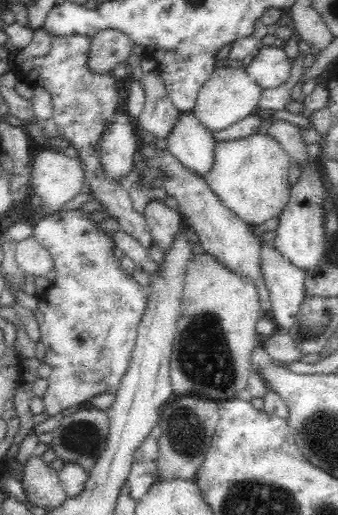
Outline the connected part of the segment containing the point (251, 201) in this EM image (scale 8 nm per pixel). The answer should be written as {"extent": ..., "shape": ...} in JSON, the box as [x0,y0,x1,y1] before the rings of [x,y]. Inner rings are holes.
{"extent":[201,131,292,226],"shape":[[[257,131],[242,138],[221,140],[215,144],[214,156],[214,164],[205,175],[201,175],[201,178],[227,208],[235,212],[239,219],[253,226],[263,224],[272,217],[279,217],[291,197],[292,187],[287,180],[291,159],[277,140],[266,131]]]}

